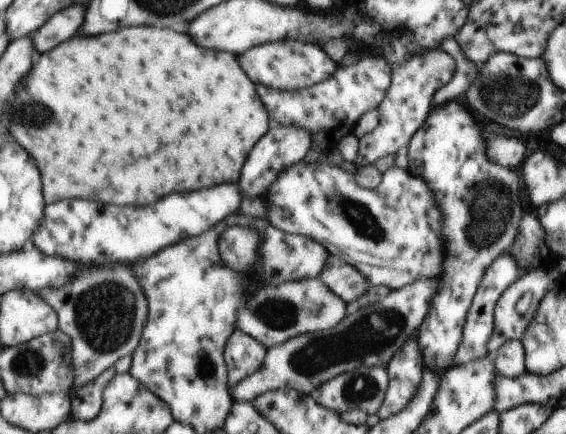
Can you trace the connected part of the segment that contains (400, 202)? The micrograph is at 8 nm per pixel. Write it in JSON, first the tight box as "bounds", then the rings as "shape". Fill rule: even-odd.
{"bounds":[264,162,444,290],"shape":[[[297,162],[282,172],[279,172],[279,177],[270,185],[269,191],[265,193],[264,199],[266,205],[266,220],[274,225],[277,229],[283,230],[288,234],[301,234],[311,239],[314,239],[317,243],[320,243],[330,254],[337,255],[342,258],[343,261],[350,263],[362,276],[367,283],[371,286],[385,286],[390,290],[396,290],[403,288],[406,285],[413,284],[414,281],[419,280],[433,280],[438,277],[442,272],[442,263],[444,258],[444,241],[442,240],[442,210],[436,204],[434,193],[430,190],[430,186],[423,181],[423,178],[415,177],[414,174],[410,174],[407,170],[393,166],[390,173],[382,176],[383,189],[369,189],[363,188],[353,179],[352,174],[345,173],[339,166],[333,166],[325,164],[307,164],[306,162]]]}

